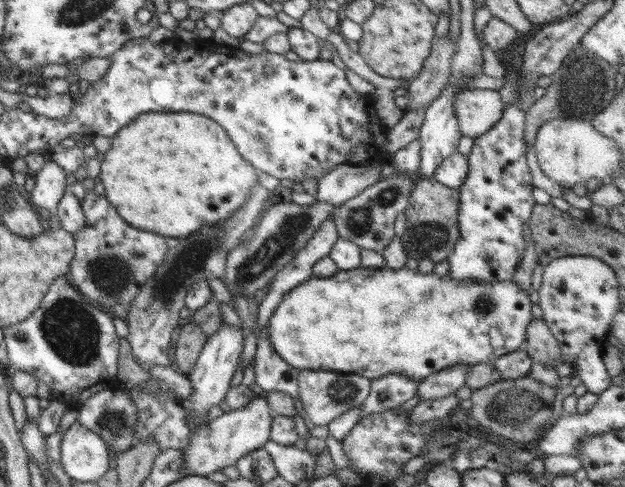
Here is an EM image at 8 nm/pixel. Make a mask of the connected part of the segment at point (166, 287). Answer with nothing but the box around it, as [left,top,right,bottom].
[126,183,271,366]

